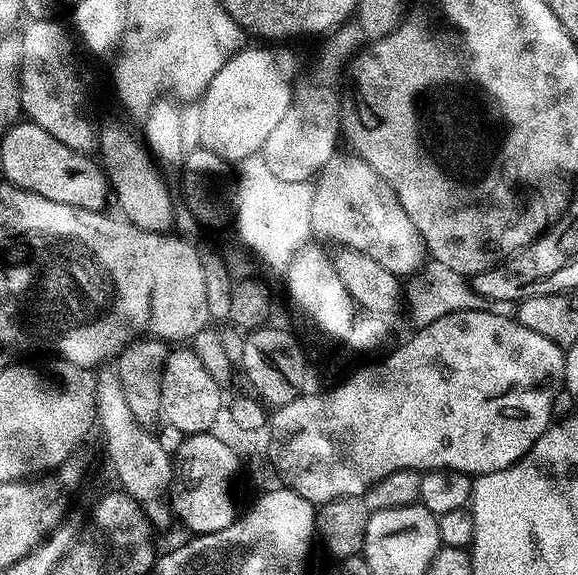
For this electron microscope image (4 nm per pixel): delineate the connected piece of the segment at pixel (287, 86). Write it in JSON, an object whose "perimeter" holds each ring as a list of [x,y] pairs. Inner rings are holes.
{"perimeter":[[[245,46],[235,52],[224,63],[222,70],[218,70],[218,74],[214,74],[210,86],[198,101],[200,117],[195,118],[194,124],[200,135],[199,147],[210,150],[229,162],[239,162],[259,153],[267,145],[270,134],[274,134],[274,130],[278,130],[286,110],[290,110],[292,105],[294,91],[292,79],[296,76],[296,56],[292,52],[287,52],[284,49],[287,47],[284,46],[264,47],[268,48]]]}

